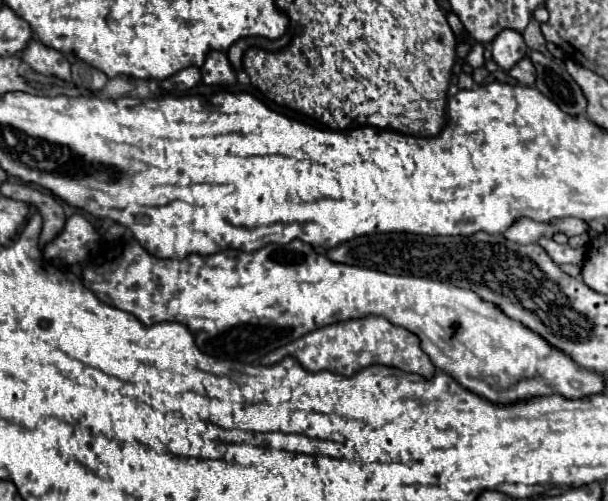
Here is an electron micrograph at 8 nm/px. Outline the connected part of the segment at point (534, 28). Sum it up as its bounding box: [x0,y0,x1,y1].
[524,19,546,53]

